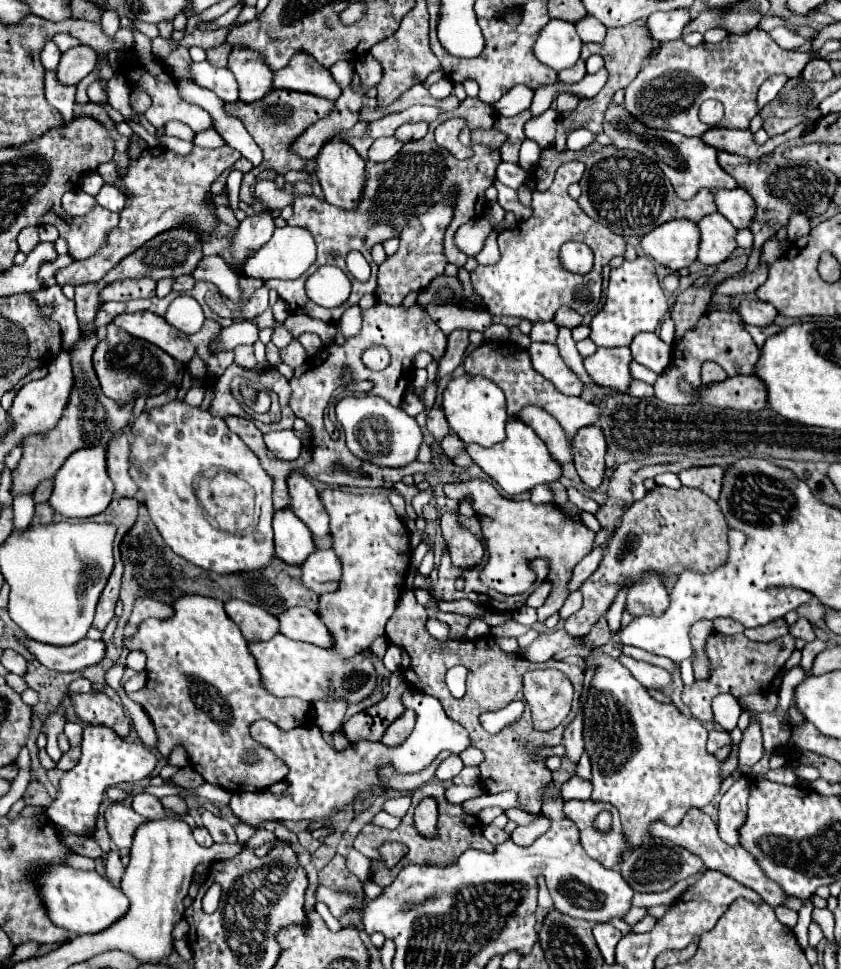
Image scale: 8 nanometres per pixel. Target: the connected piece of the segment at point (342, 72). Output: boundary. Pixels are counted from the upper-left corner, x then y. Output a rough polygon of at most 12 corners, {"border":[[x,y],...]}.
{"border":[[336,62],[332,76],[344,88],[354,78],[352,62]]}

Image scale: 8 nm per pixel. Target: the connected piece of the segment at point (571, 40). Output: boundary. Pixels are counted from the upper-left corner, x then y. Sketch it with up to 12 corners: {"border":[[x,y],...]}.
{"border":[[550,20],[532,52],[558,72],[576,64],[582,42],[574,24]]}

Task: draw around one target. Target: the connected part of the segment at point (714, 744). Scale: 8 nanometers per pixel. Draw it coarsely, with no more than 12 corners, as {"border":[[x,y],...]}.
{"border":[[719,730],[708,734],[708,750],[734,746],[730,733]]}

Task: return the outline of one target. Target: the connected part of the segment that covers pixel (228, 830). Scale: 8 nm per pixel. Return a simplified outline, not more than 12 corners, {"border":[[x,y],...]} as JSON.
{"border":[[202,812],[214,842],[236,842],[234,828],[220,816]]}

